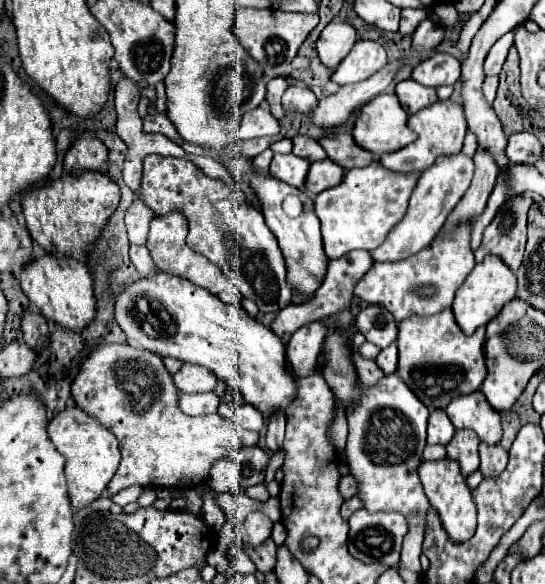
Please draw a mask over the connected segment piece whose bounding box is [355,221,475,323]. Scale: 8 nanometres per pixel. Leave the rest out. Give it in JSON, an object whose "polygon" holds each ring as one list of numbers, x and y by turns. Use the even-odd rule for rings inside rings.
{"polygon":[[465,221,465,223,459,223,451,233,439,233,431,241,429,247,421,249,419,253,415,253,403,261,375,263,369,269,369,273,365,273,365,277,355,285,355,295,369,305,383,305,395,317,397,323,407,317,413,317,413,315,419,315,419,317,437,315,443,309,451,307,455,291,459,289,459,285,465,281,465,277,475,267,473,251,469,247,471,225,473,225,473,221,471,223],[419,285,435,285,437,293,431,299,419,297,417,293,413,293]]}

